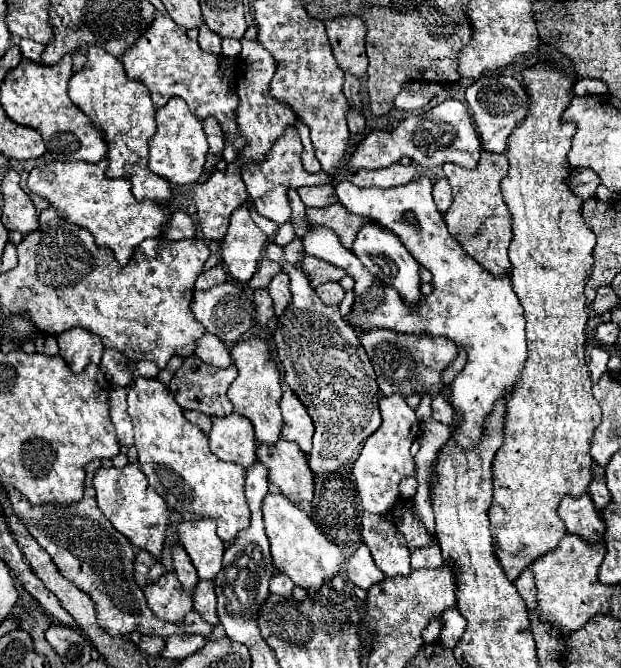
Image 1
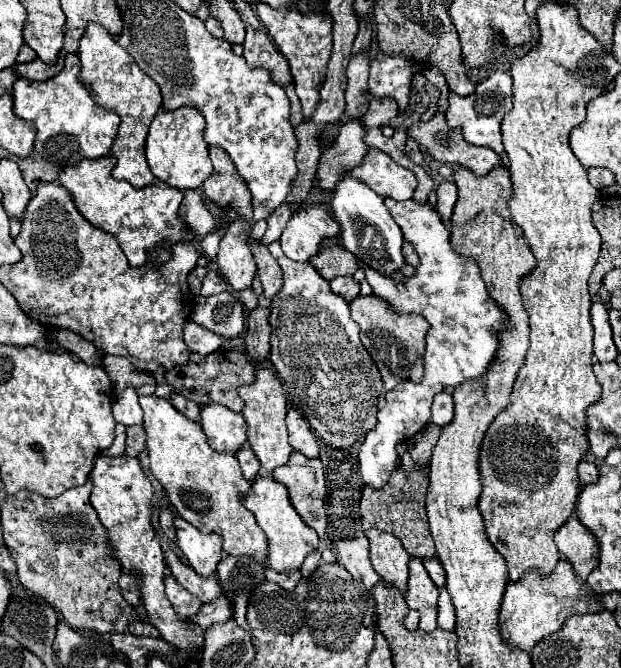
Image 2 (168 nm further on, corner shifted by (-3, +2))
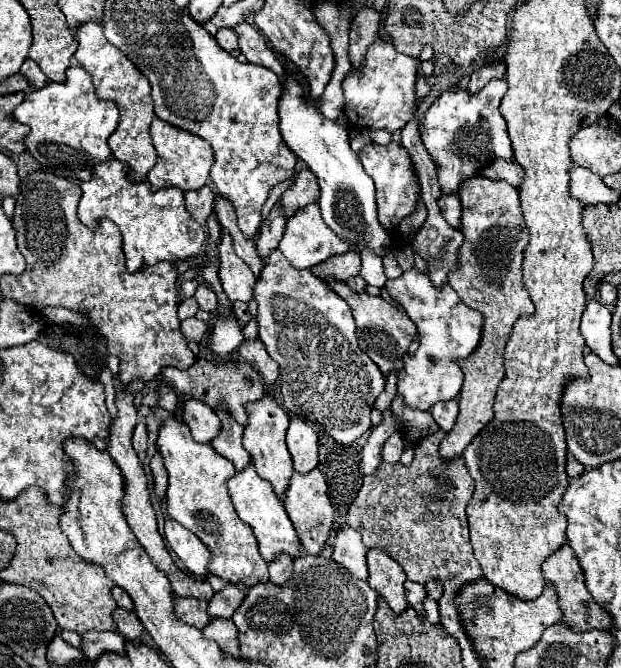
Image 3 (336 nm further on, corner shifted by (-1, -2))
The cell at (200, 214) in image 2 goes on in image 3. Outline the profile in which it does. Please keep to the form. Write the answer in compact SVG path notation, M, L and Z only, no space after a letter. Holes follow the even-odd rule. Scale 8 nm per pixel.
M203 186L201 190L185 192L185 202L187 202L187 210L189 210L189 214L191 214L201 226L205 226L207 216L213 212L215 190L213 190L211 186Z

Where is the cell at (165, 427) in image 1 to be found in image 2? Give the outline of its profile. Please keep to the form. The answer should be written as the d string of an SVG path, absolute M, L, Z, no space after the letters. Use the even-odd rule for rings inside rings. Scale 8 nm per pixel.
M139 396L139 404L145 412L143 416L143 428L147 434L145 446L149 452L149 460L151 460L151 474L161 482L161 486L167 492L169 502L175 506L175 510L179 512L179 516L183 520L187 520L189 524L197 526L197 528L205 528L207 532L217 532L223 536L223 550L231 556L253 556L257 562L265 562L265 554L267 554L267 538L263 534L263 530L257 526L257 520L253 516L253 512L249 512L243 506L245 494L249 492L249 482L243 478L241 466L237 464L237 458L233 454L227 452L215 452L209 448L207 440L205 440L205 432L201 432L201 426L195 424L193 420L189 420L187 416L181 416L181 412L177 412L177 408L173 408L173 404L169 400L161 400L159 396Z

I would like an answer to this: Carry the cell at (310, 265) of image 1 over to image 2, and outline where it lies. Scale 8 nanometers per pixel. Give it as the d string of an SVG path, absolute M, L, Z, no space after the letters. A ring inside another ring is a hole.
M333 246L333 248L321 248L309 264L325 278L333 280L335 276L351 276L359 268L357 258L345 250L343 246Z

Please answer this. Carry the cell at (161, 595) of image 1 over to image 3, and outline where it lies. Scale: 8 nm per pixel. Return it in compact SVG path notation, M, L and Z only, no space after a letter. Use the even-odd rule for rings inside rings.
M175 596L175 616L181 622L187 622L195 626L197 630L203 630L211 618L207 616L207 602L199 598L179 598Z

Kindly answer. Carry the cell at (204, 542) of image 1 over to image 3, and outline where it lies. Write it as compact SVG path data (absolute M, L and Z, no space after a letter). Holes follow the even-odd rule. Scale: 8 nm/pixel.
M175 520L165 522L165 540L169 548L177 554L177 558L185 564L185 568L195 574L195 576L205 576L207 574L207 564L209 564L209 550L201 540L183 528Z

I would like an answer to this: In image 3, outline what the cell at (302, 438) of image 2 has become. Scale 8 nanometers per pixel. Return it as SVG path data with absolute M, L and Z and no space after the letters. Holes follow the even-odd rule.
M291 418L287 430L287 448L291 452L295 472L307 474L317 466L317 434L299 418Z

